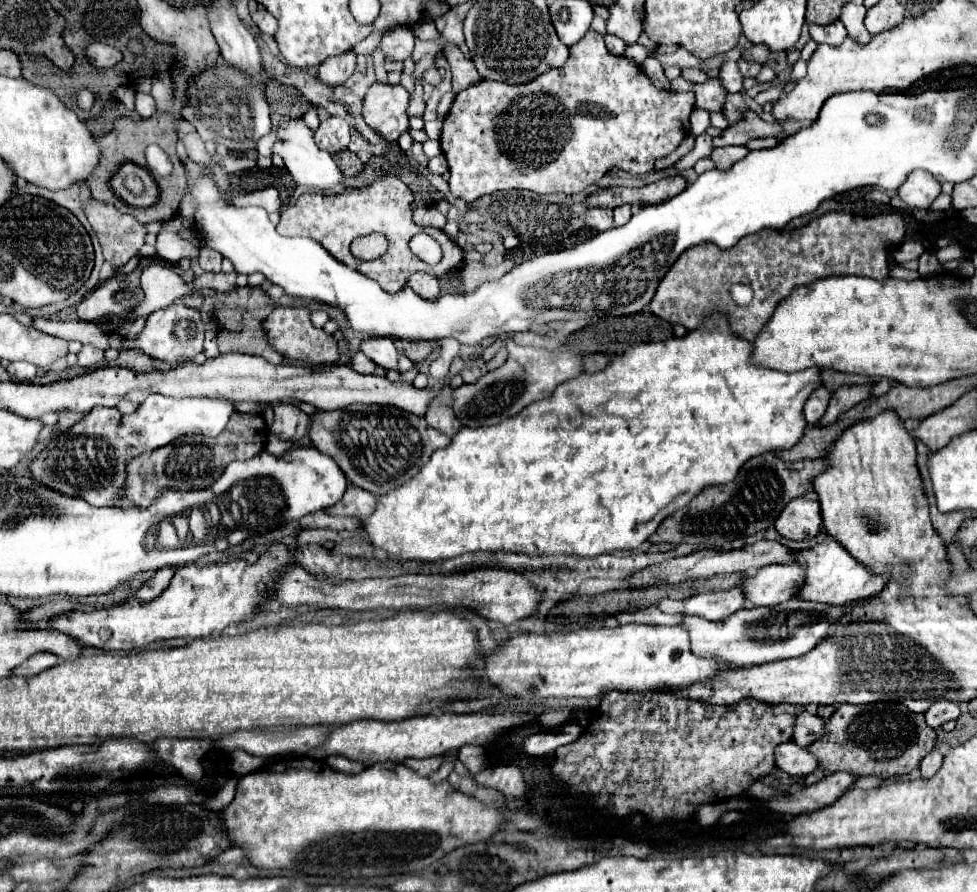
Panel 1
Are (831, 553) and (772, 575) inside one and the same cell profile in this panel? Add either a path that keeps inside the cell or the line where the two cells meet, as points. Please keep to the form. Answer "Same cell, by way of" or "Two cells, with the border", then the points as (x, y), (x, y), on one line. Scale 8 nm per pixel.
Two cells, with the border (794, 563), (797, 563), (801, 568), (803, 568), (804, 572), (804, 580), (802, 581), (800, 588), (797, 590), (796, 597)

